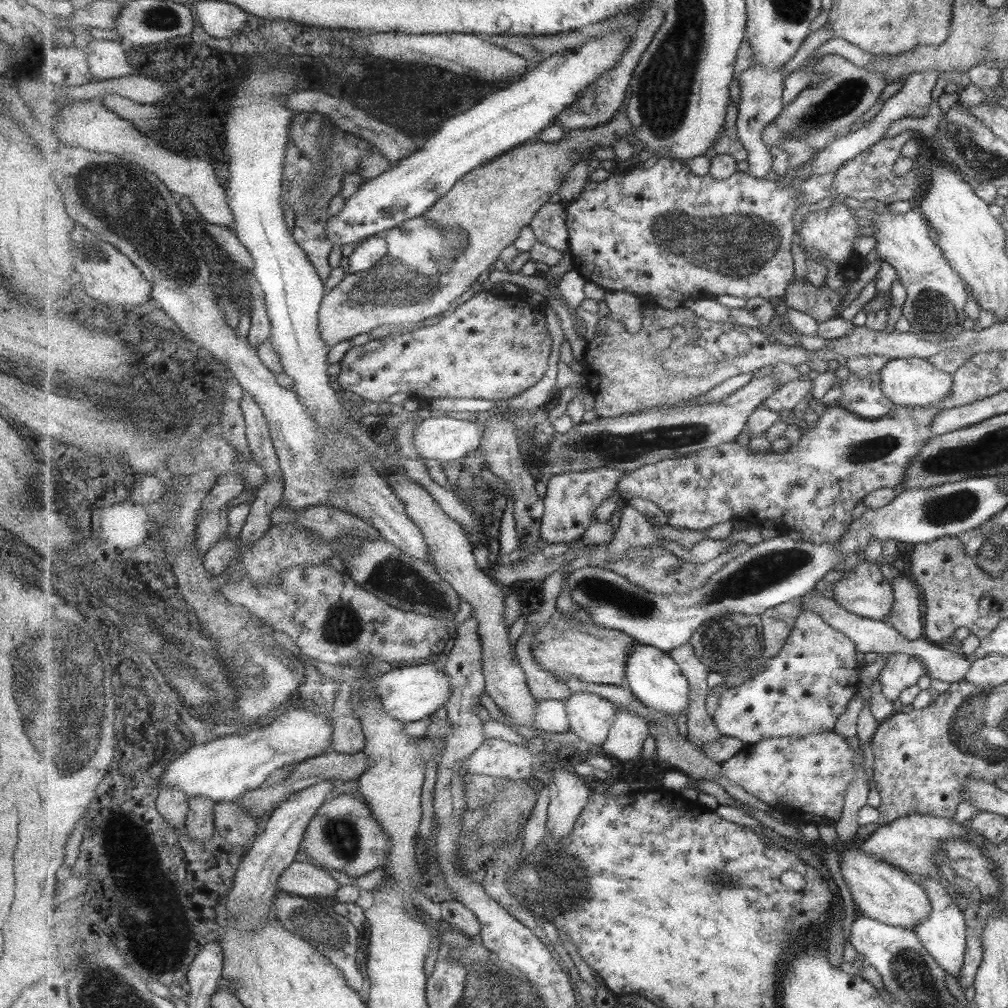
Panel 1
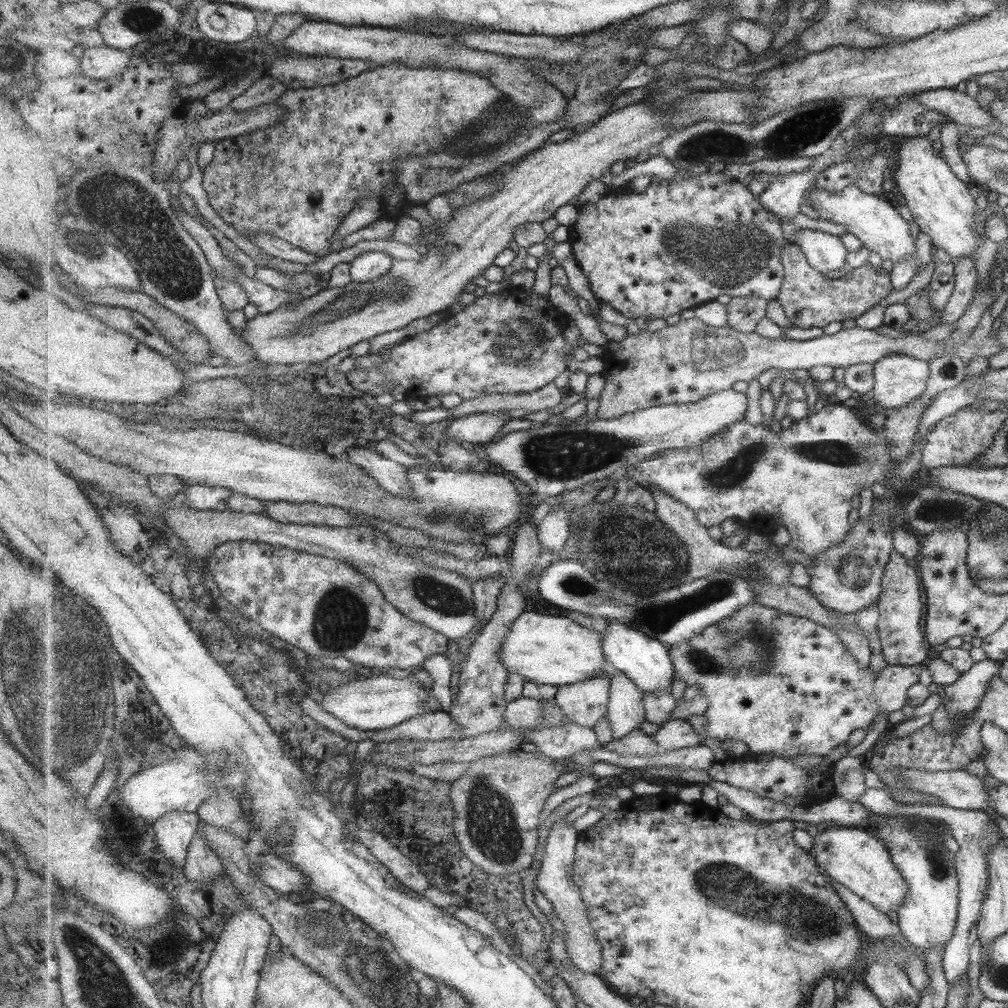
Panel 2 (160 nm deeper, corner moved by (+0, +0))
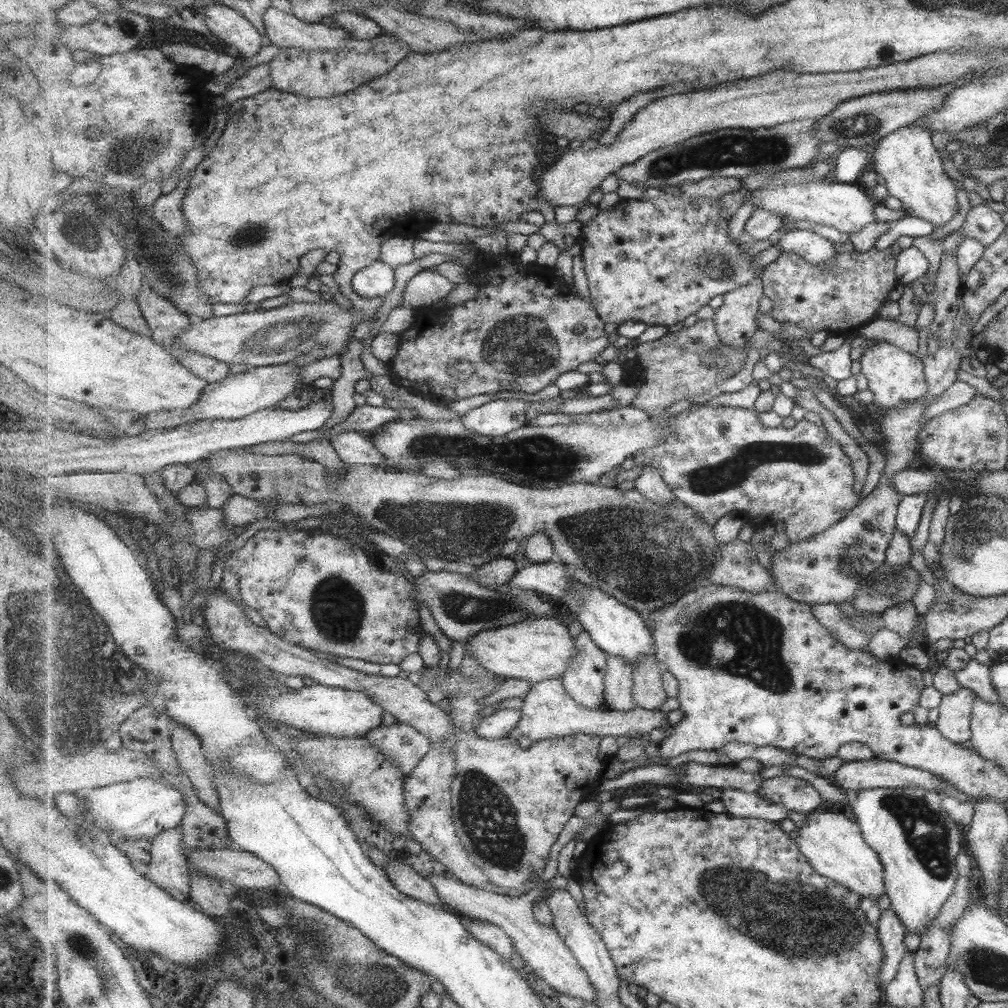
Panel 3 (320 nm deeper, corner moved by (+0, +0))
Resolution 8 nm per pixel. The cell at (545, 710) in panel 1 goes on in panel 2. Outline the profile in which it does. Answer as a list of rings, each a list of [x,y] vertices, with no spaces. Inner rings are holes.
[[[520,696],[509,702],[505,717],[509,729],[538,728],[544,723],[544,701]]]

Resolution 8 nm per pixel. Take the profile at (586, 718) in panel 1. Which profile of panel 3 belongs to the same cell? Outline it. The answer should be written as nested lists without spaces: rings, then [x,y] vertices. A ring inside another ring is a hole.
[[[584,630],[576,638],[576,653],[563,676],[567,694],[587,708],[603,707],[608,660],[608,652],[597,646]]]

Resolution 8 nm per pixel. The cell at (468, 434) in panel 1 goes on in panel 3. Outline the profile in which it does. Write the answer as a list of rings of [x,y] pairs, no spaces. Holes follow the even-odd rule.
[[[495,399],[475,407],[463,416],[465,426],[473,432],[490,437],[505,436],[527,426],[528,404],[518,399]]]

